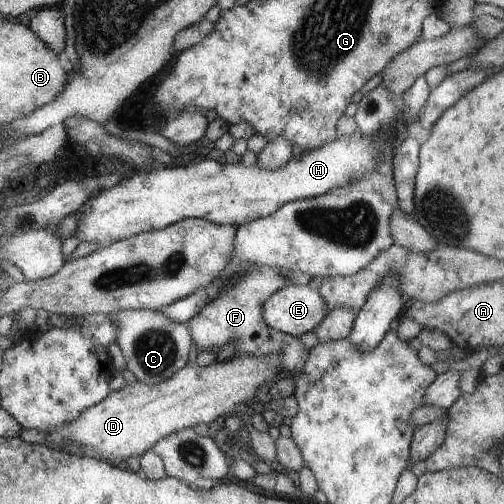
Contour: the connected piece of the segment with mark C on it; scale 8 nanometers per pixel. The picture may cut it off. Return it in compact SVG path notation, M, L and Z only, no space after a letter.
M123 309L108 314L114 328L114 342L118 344L126 362L126 369L137 381L146 385L163 382L192 360L192 342L184 323L169 320L161 311Z

